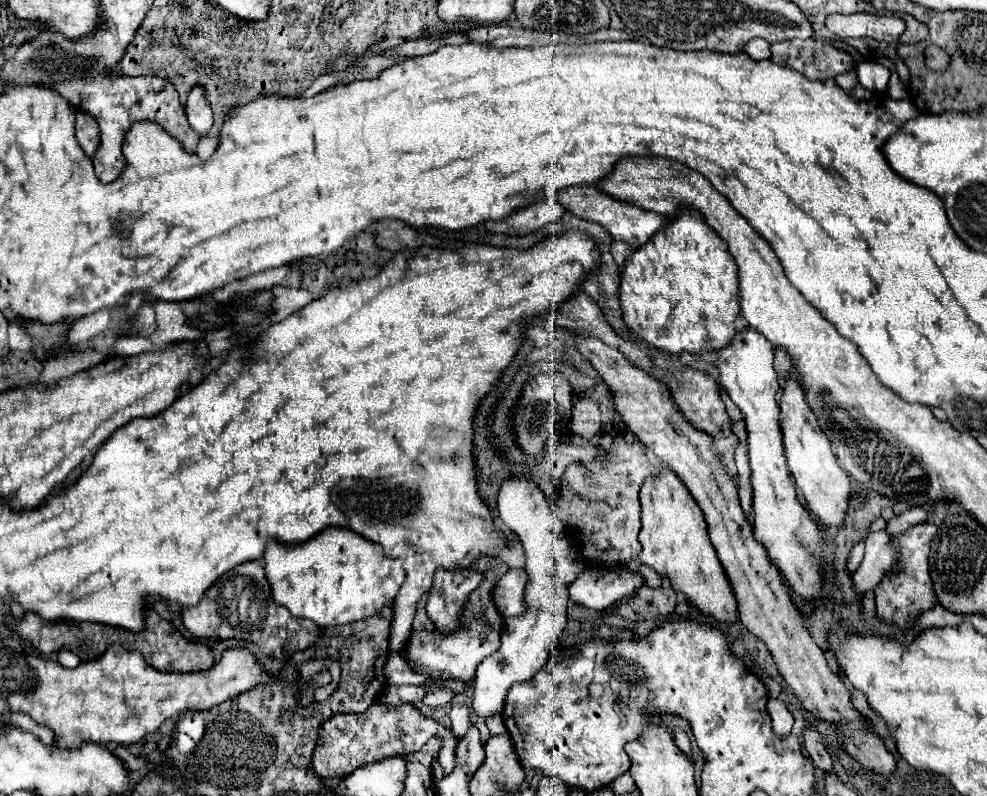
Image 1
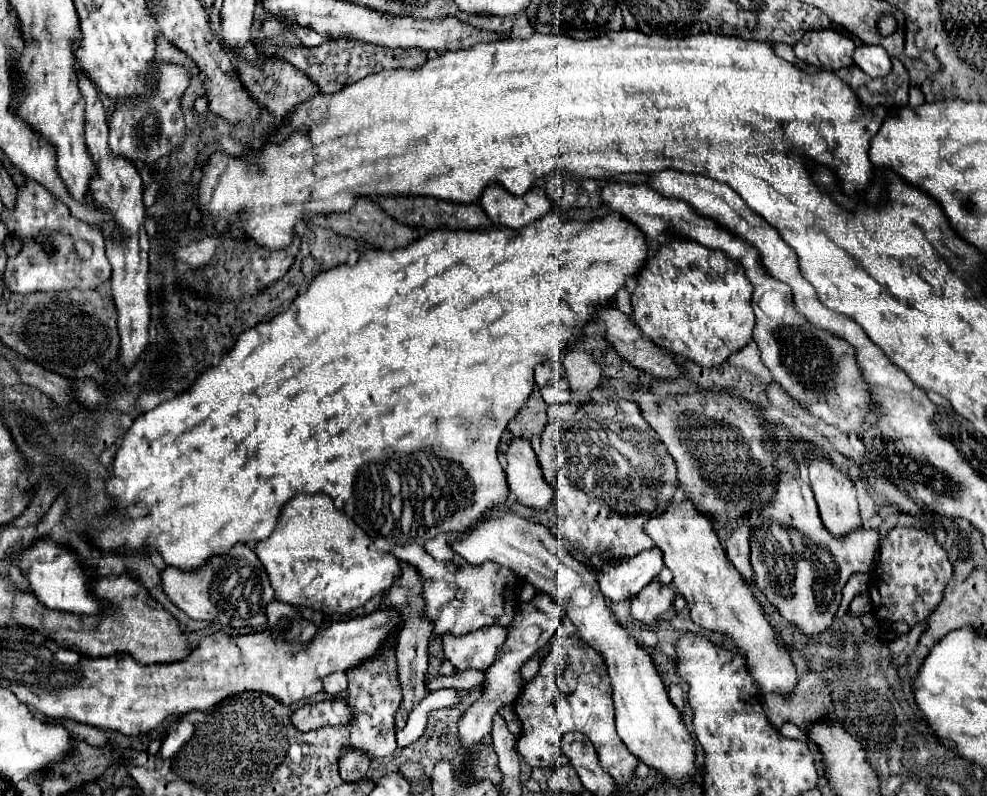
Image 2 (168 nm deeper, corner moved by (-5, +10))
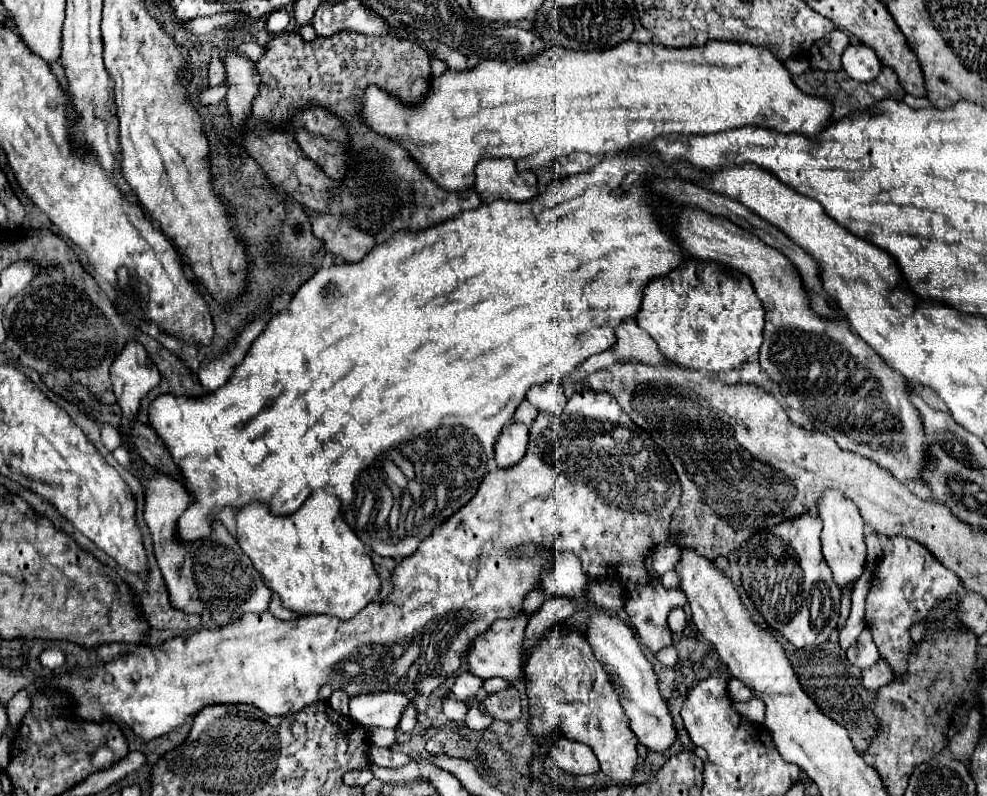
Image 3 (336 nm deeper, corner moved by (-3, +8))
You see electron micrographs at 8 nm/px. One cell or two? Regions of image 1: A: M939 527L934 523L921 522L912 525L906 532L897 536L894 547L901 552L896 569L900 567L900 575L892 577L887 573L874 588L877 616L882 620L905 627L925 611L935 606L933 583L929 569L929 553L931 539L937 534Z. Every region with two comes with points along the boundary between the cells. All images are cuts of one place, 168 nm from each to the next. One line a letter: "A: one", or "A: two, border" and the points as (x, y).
A: one

